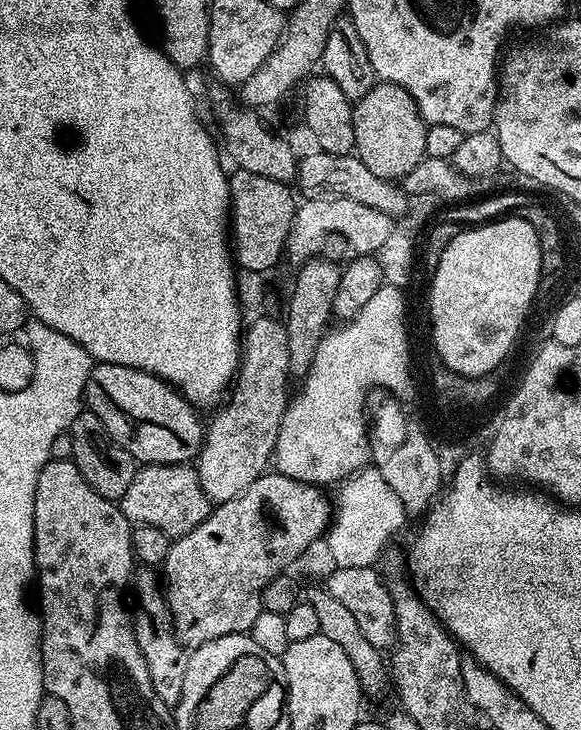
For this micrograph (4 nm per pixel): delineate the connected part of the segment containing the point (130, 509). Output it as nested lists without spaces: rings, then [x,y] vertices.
[[[191,463],[146,464],[137,467],[134,482],[118,501],[122,514],[129,524],[145,524],[162,530],[162,534],[179,538],[190,534],[205,520],[210,511],[210,501],[198,482],[198,474]]]

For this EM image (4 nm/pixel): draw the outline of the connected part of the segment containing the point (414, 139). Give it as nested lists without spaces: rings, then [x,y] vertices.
[[[383,82],[373,84],[372,88],[361,100],[355,101],[352,109],[352,121],[354,122],[354,138],[356,139],[355,155],[359,156],[362,162],[366,162],[367,168],[373,174],[378,174],[378,178],[386,178],[393,182],[403,181],[404,176],[410,174],[410,170],[414,170],[414,166],[418,166],[418,162],[426,159],[426,130],[428,129],[428,125],[425,124],[422,114],[418,110],[418,106],[414,102],[414,98],[410,98],[410,94],[406,90],[402,90],[402,86],[394,86],[393,84]]]

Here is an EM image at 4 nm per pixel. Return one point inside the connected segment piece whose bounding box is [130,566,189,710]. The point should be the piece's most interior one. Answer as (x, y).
(165, 655)

